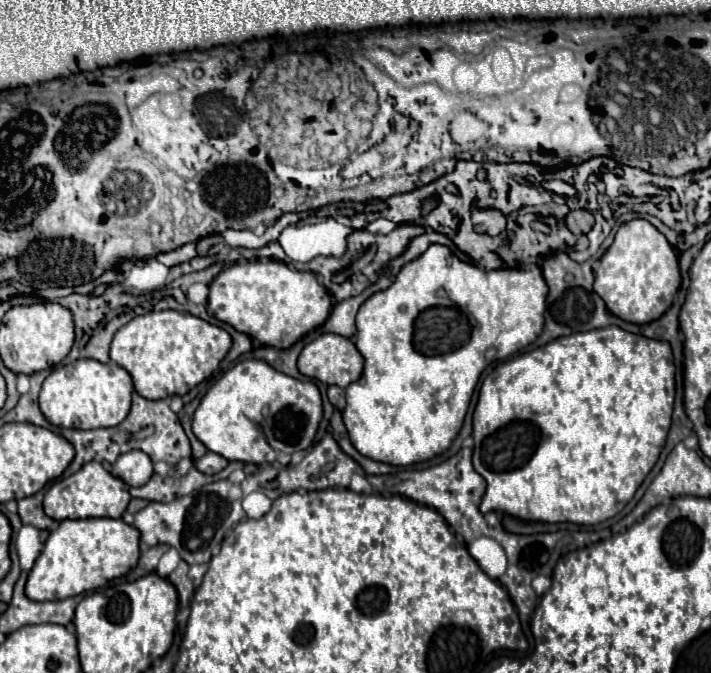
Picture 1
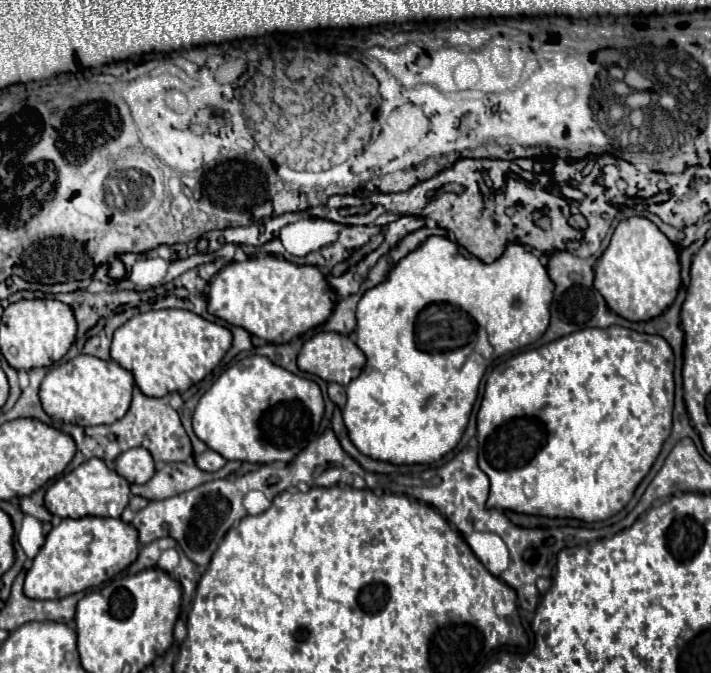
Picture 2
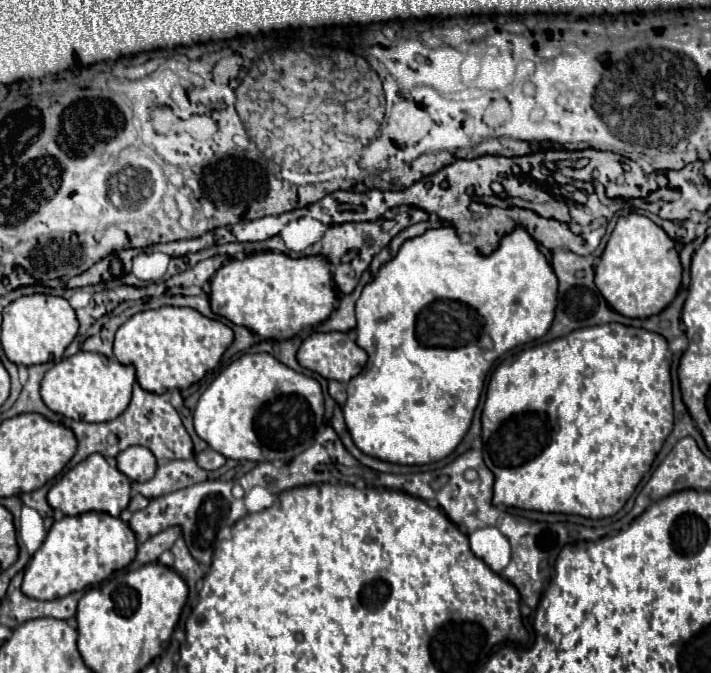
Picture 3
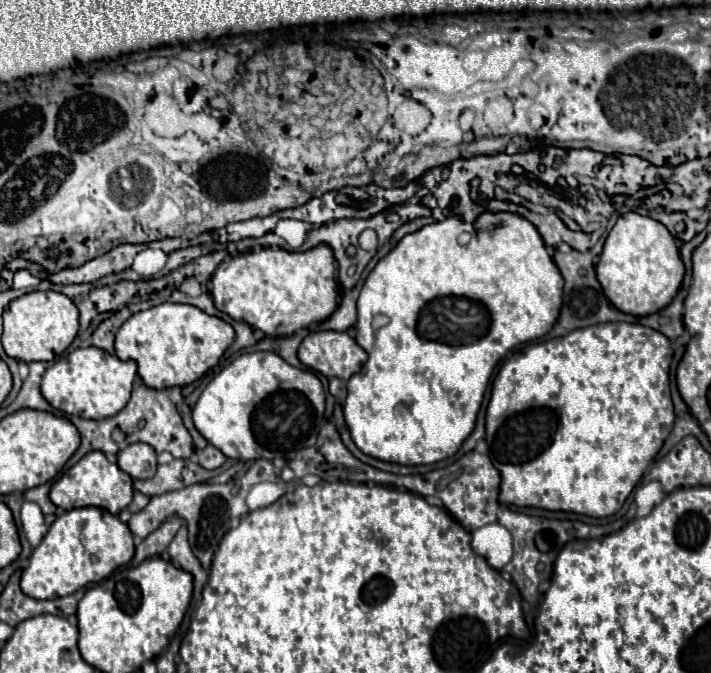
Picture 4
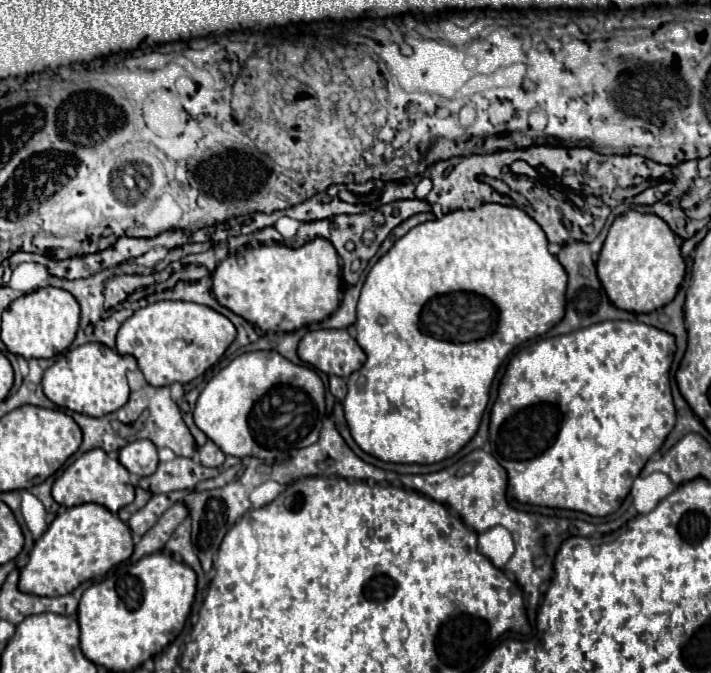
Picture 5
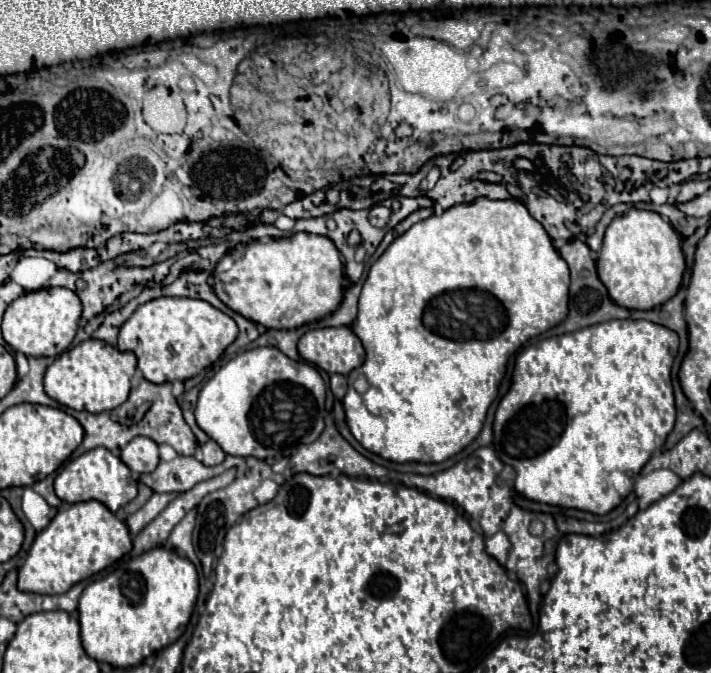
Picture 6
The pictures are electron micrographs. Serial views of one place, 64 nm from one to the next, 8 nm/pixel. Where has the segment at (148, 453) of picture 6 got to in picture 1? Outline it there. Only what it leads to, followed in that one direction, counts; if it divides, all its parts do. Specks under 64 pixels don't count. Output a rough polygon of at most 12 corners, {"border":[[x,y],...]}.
{"border":[[140,450],[124,452],[112,476],[128,486],[144,486],[152,460]]}

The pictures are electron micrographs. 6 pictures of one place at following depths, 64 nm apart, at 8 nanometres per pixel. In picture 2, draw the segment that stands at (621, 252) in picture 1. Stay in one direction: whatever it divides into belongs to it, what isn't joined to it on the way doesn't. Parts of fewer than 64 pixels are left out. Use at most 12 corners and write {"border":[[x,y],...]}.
{"border":[[626,218],[594,288],[630,322],[656,318],[680,288],[674,244]]}

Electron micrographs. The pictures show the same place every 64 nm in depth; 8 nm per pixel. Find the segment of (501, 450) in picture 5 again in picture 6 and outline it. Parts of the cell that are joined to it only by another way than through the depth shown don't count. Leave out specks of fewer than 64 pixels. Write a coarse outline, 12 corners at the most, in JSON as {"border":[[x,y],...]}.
{"border":[[608,320],[520,350],[496,456],[606,514],[674,428],[676,332]]}

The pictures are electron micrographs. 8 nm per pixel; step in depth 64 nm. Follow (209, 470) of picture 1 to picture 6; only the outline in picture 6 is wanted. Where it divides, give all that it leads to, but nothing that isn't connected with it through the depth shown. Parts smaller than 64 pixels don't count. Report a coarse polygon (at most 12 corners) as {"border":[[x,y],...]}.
{"border":[[214,440],[202,446],[204,466],[222,464],[226,458]]}

